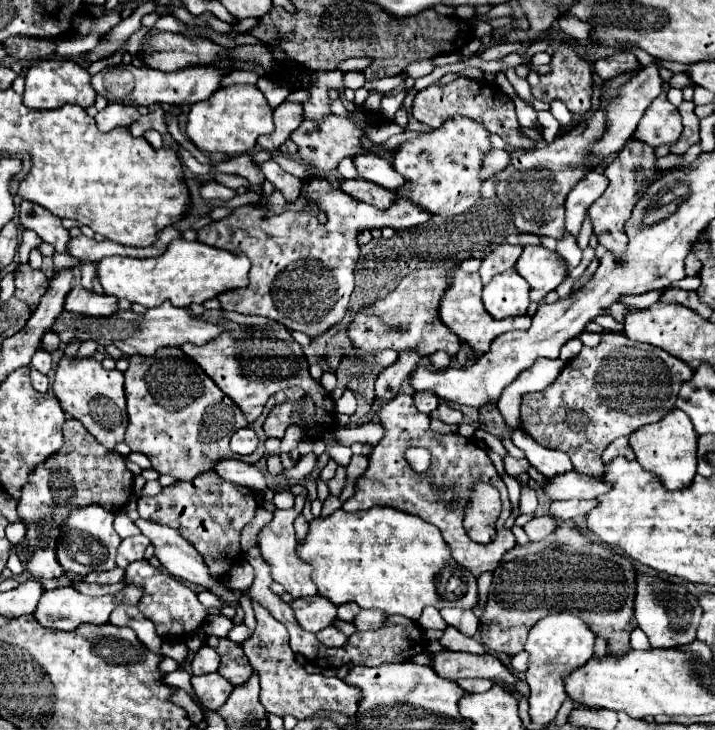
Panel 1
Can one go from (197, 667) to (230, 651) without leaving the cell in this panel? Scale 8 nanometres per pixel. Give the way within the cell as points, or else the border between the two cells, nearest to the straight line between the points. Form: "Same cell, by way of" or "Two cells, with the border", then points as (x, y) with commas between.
Two cells, with the border (205, 643), (208, 646), (214, 648), (214, 650), (218, 651), (219, 657), (221, 658), (218, 671)

